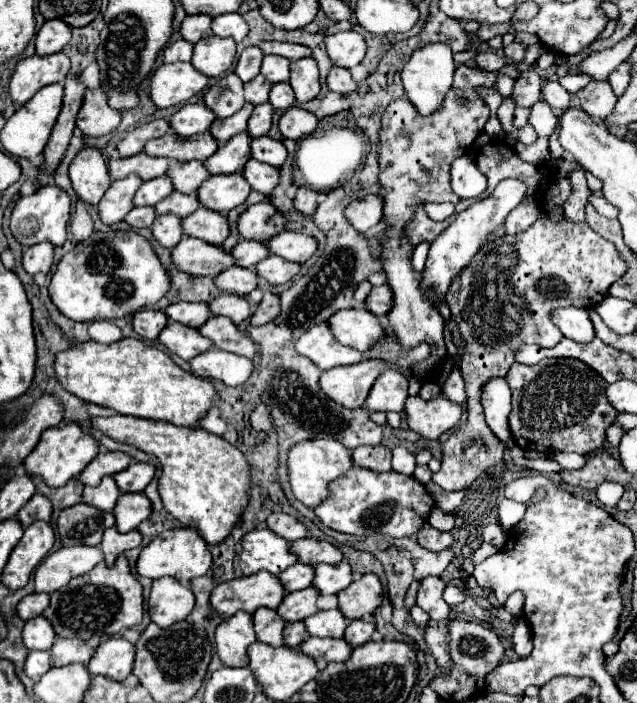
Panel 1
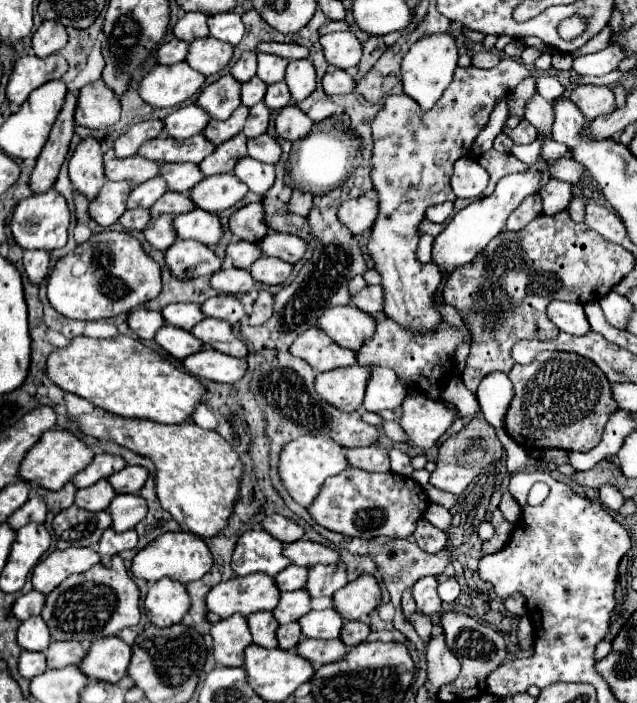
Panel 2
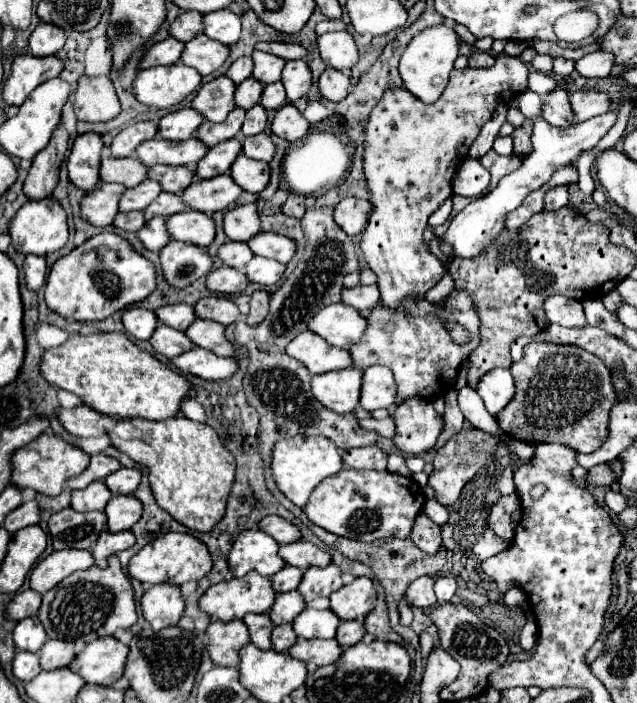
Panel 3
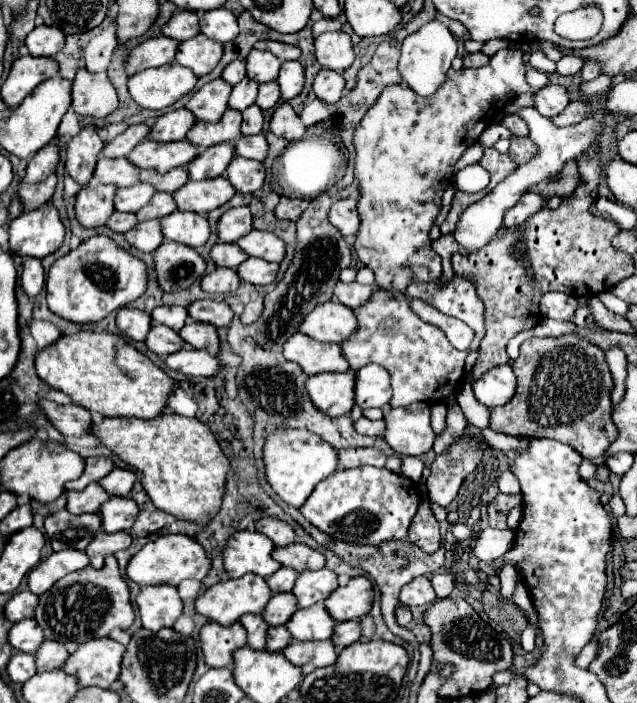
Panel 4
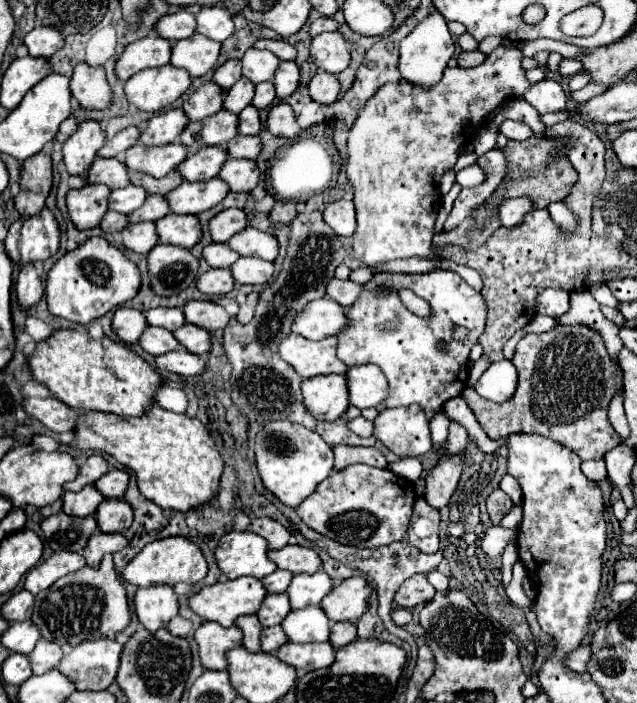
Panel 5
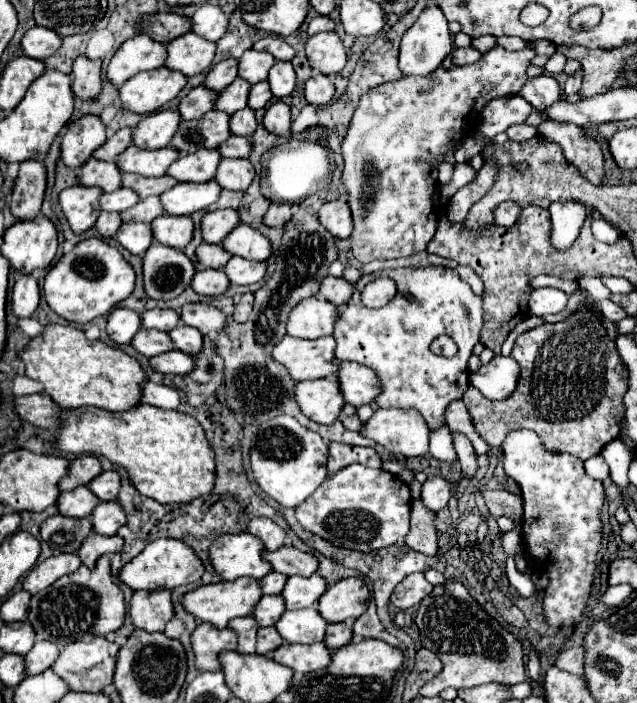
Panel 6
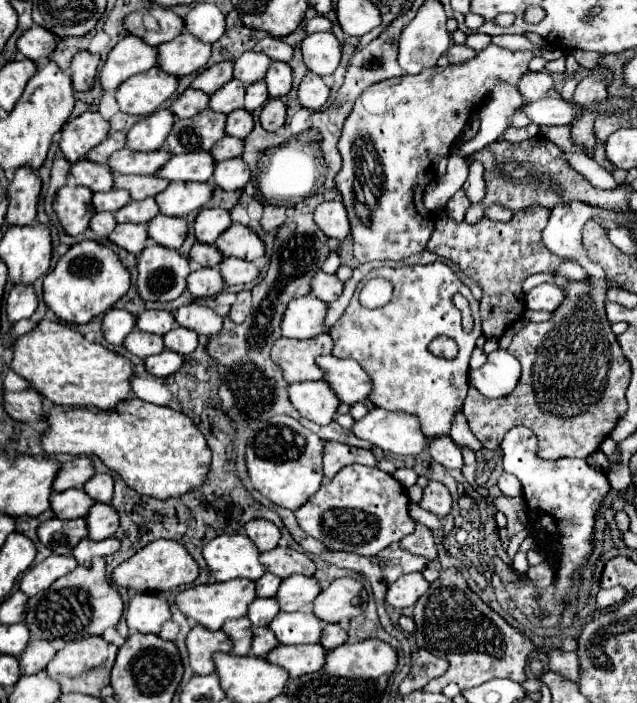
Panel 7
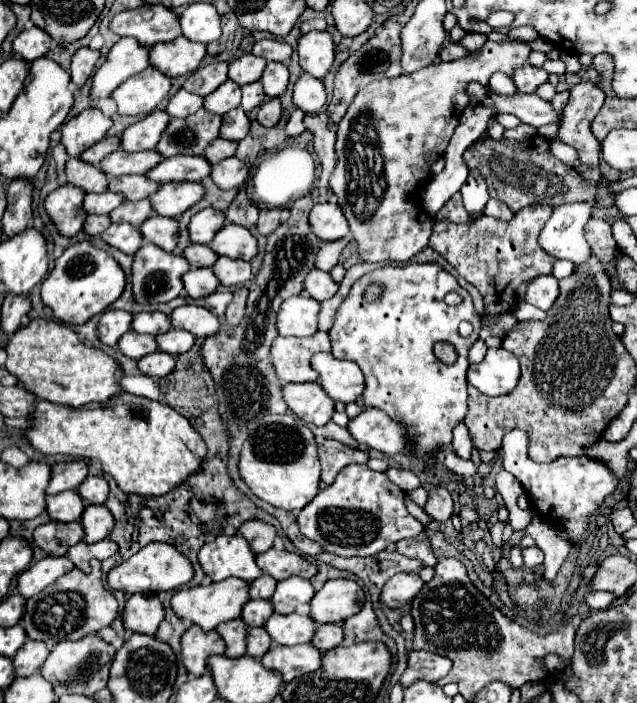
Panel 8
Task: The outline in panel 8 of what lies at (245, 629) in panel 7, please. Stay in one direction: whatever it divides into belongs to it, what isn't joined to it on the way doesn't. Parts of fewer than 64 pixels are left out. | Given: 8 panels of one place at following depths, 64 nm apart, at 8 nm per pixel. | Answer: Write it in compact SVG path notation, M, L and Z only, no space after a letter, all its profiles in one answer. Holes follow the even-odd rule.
M240 618L218 624L216 632L222 636L222 640L226 644L228 658L240 658L246 654L246 624Z

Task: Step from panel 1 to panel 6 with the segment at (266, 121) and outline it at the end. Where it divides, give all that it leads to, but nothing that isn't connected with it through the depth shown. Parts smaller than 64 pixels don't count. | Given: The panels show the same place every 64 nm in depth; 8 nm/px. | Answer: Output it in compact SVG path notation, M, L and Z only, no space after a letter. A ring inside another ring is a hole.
M244 108L240 112L234 112L230 116L230 128L232 128L232 134L236 136L252 136L254 130L256 130L256 118L254 118L254 110L250 108Z

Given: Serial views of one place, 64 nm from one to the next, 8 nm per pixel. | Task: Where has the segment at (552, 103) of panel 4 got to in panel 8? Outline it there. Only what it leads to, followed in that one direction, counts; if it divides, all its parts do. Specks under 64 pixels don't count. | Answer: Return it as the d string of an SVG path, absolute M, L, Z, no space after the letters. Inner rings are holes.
M524 64L516 68L516 72L512 74L512 80L520 92L536 92L536 88L548 80L548 74L542 68Z

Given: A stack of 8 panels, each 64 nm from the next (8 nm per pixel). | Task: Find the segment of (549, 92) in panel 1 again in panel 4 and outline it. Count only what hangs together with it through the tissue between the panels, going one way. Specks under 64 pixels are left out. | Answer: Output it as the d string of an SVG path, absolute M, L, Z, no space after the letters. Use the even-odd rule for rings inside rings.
M530 66L528 72L526 72L526 80L528 80L528 84L532 86L532 90L538 90L538 88L542 88L542 86L546 86L546 84L550 82L544 72L540 72L540 70L532 68L532 66Z

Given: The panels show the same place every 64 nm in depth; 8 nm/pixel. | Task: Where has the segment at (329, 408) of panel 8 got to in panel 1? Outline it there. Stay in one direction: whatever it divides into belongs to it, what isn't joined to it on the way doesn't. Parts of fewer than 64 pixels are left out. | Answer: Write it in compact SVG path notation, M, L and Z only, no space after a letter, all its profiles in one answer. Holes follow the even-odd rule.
M362 360L352 366L338 366L322 372L320 388L336 404L354 410L364 404L378 374L388 368L392 366L382 360Z

